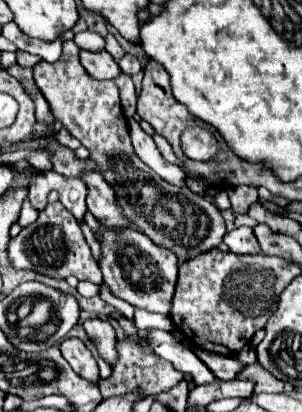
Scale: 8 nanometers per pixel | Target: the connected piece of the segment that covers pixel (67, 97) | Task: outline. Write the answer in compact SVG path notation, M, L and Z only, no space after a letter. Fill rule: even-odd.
M64 41L64 53L56 63L38 61L34 65L34 81L50 103L52 115L90 151L90 159L98 163L104 179L112 189L116 189L124 215L138 231L150 237L156 245L176 253L176 257L192 259L218 247L226 233L220 209L204 195L196 195L186 187L168 185L136 157L128 135L128 119L120 105L118 87L114 81L92 81L78 61L78 51L80 49L74 41Z

